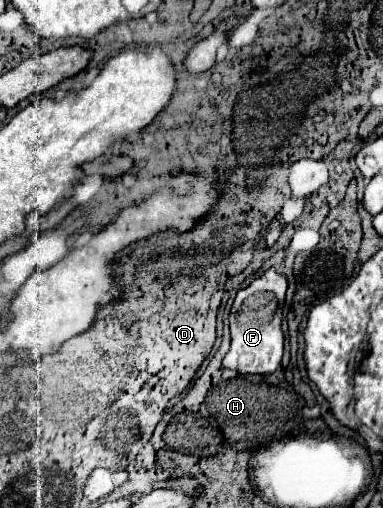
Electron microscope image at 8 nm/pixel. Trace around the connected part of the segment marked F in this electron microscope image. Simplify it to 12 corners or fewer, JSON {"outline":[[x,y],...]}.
{"outline":[[287,276],[239,290],[223,366],[273,374],[283,358]]}

